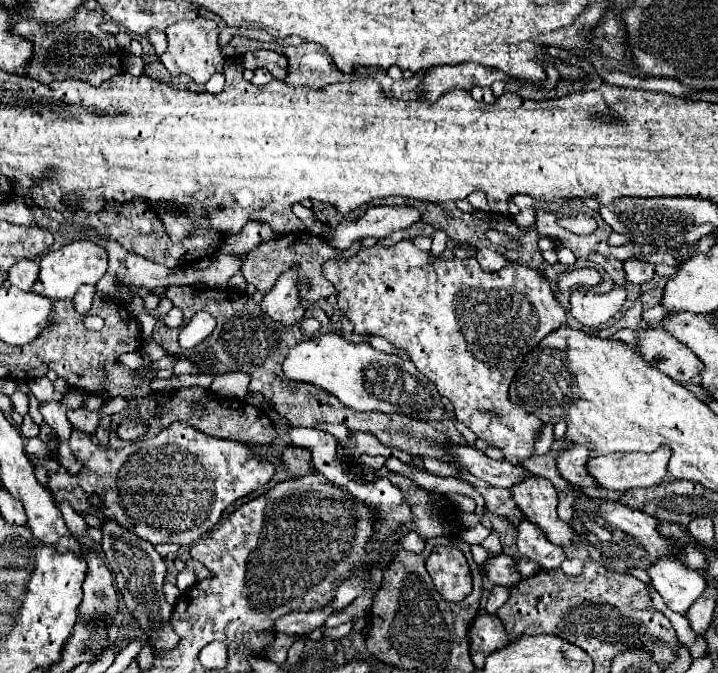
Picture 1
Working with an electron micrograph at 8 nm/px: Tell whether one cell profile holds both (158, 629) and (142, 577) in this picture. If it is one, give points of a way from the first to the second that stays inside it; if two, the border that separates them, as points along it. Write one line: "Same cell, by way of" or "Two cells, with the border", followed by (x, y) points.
Same cell, by way of (151, 602)

